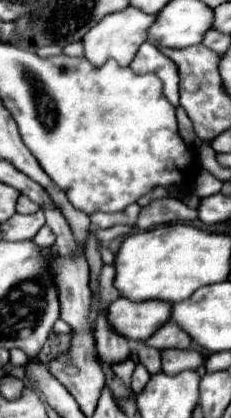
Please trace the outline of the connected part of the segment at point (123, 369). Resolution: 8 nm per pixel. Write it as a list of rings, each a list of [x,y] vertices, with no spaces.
[[[126,360],[126,362],[122,362],[122,364],[114,364],[112,370],[114,370],[114,374],[124,382],[124,386],[130,388],[130,376],[132,376],[132,372],[134,372],[134,362],[132,362],[132,360]]]

